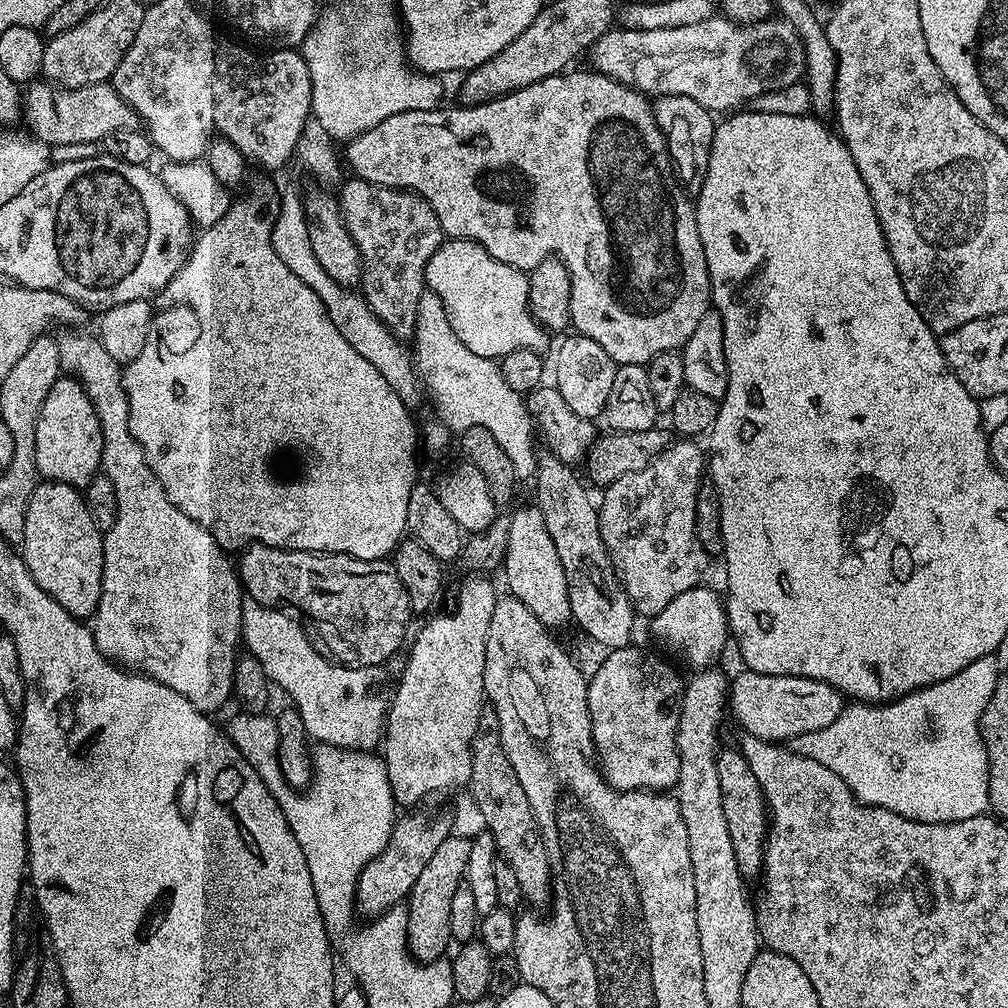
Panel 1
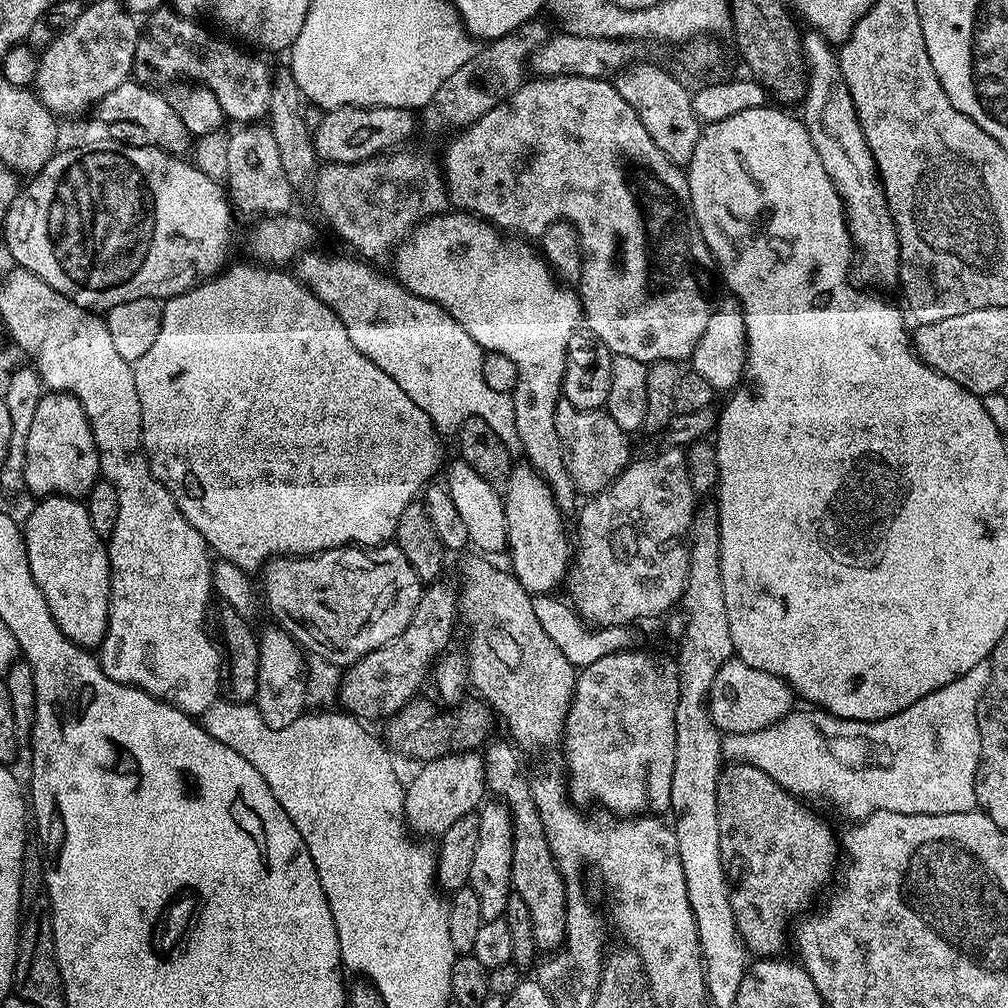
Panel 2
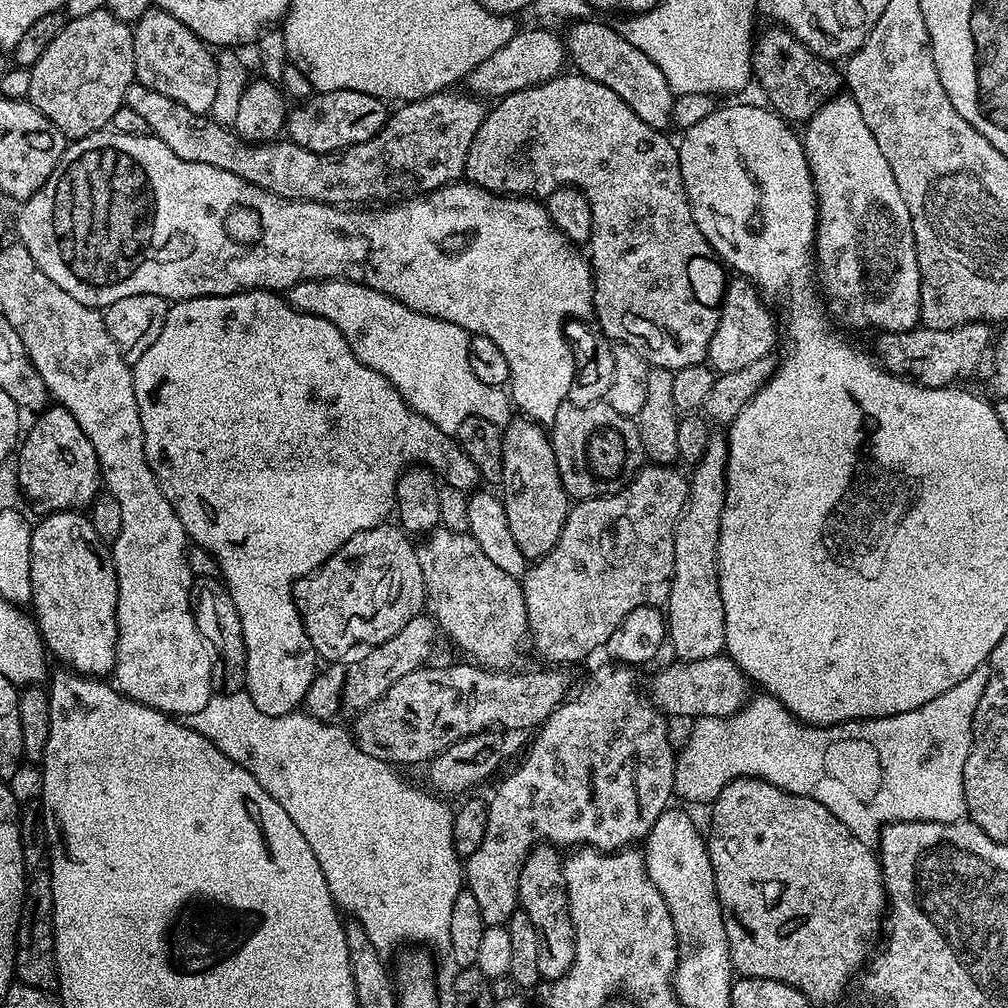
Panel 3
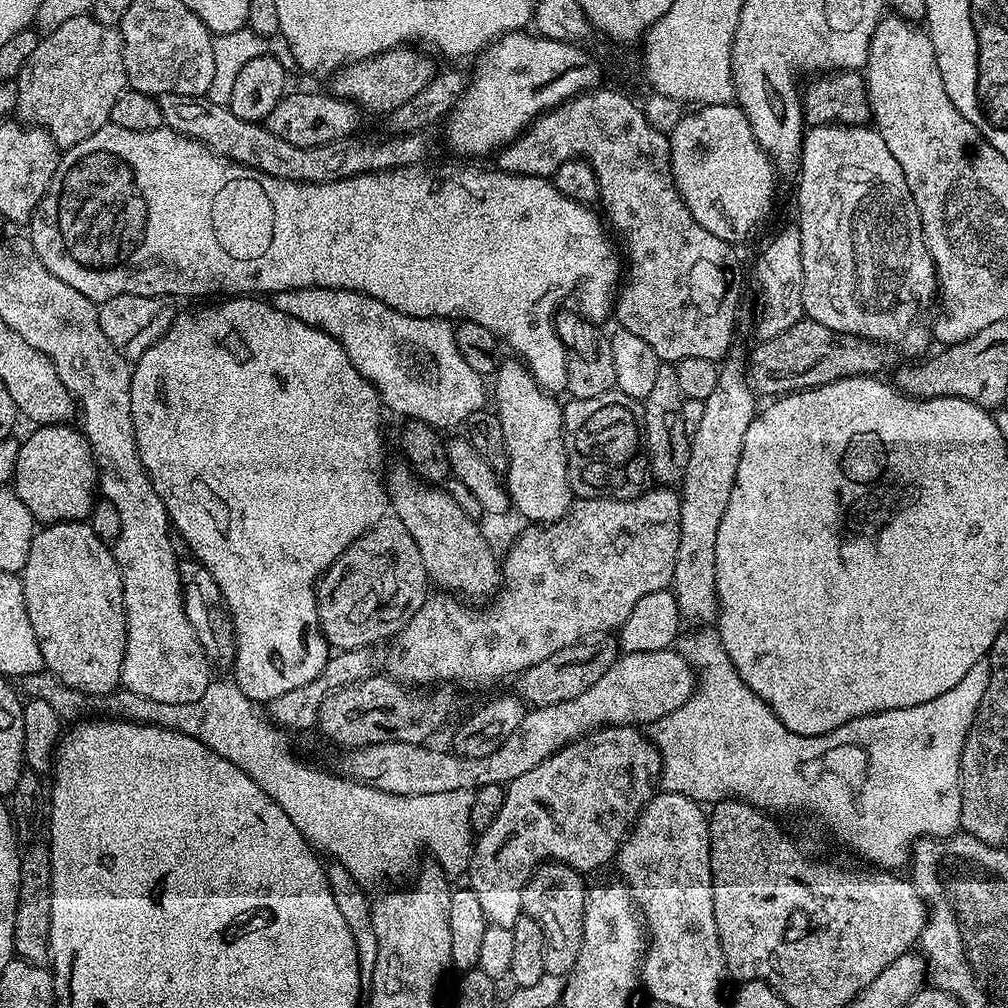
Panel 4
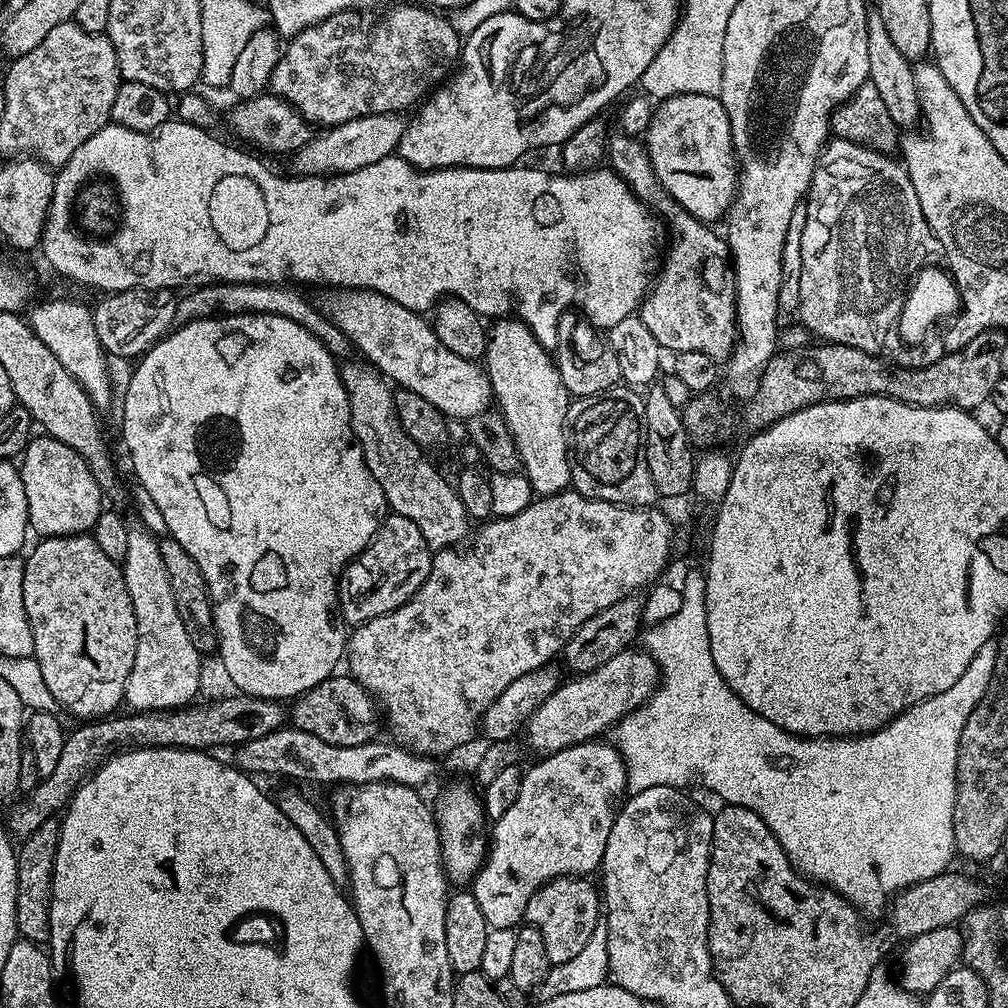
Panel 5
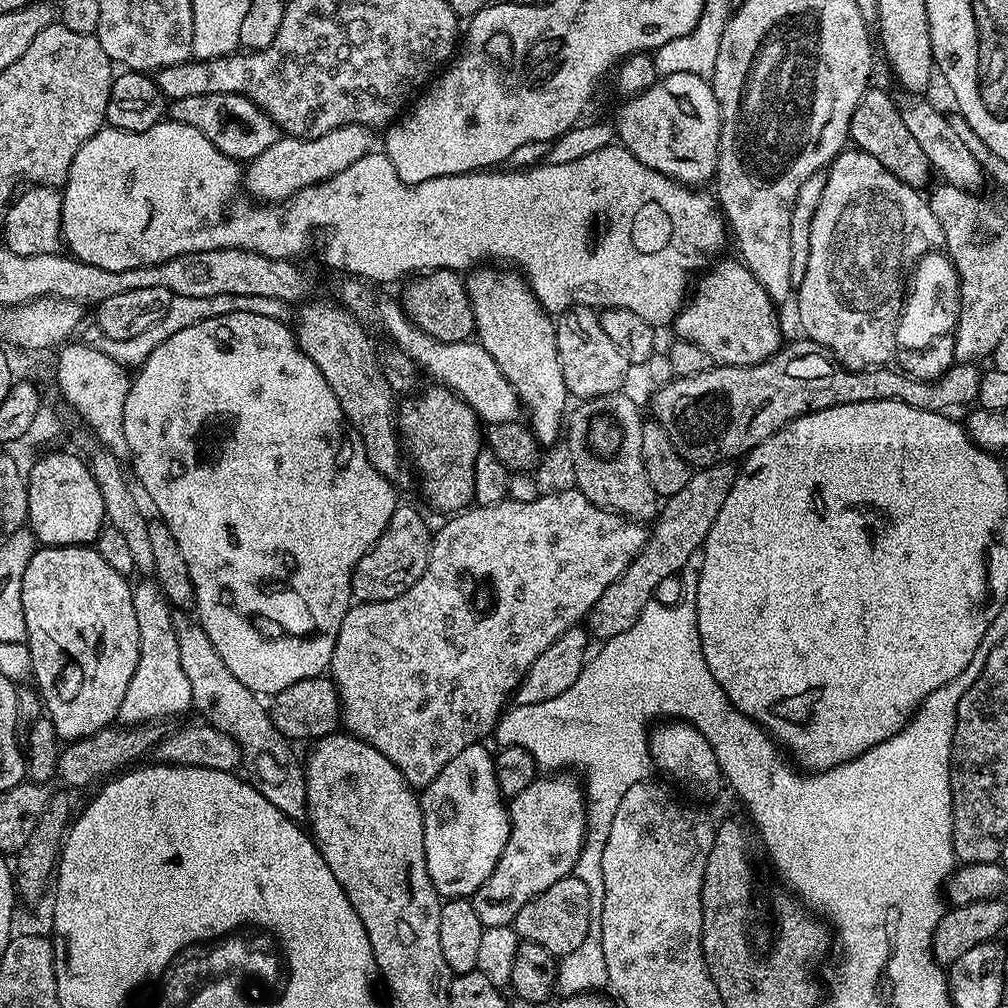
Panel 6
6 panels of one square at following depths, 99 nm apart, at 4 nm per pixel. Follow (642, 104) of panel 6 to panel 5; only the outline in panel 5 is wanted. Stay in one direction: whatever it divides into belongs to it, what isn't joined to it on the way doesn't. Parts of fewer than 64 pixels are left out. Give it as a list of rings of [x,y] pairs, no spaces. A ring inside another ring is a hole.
[[[678,94],[659,101],[655,105],[648,131],[642,136],[642,143],[648,150],[654,174],[658,174],[658,182],[662,182],[669,196],[676,199],[676,203],[683,206],[693,218],[713,222],[712,220],[723,221],[727,217],[738,191],[738,165],[732,145],[730,118],[726,118],[726,110],[719,96]]]

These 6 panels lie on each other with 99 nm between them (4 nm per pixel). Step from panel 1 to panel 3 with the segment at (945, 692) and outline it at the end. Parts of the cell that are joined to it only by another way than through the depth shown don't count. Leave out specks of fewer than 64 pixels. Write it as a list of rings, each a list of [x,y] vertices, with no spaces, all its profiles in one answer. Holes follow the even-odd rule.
[[[983,664],[978,666],[978,670],[966,674],[966,678],[962,678],[962,682],[958,682],[958,686],[950,686],[950,690],[946,690],[946,694],[938,694],[938,698],[926,702],[926,706],[918,706],[918,710],[910,710],[906,714],[898,714],[897,716],[883,716],[877,720],[849,720],[846,724],[830,724],[827,726],[813,726],[803,723],[797,720],[792,713],[787,712],[774,697],[758,694],[760,696],[749,699],[735,715],[727,718],[723,716],[702,716],[693,723],[696,725],[693,726],[692,733],[689,734],[688,741],[684,744],[684,749],[679,749],[676,757],[675,795],[681,796],[684,800],[689,800],[692,804],[708,806],[718,798],[720,791],[731,780],[740,780],[743,776],[751,776],[757,780],[765,780],[767,784],[773,784],[775,788],[780,788],[784,792],[793,792],[795,796],[809,796],[818,802],[822,802],[822,806],[826,806],[826,810],[830,810],[830,814],[834,814],[834,818],[842,821],[863,844],[867,845],[871,845],[879,837],[880,830],[885,824],[897,824],[899,820],[933,820],[943,824],[952,824],[955,820],[965,819],[966,816],[964,810],[964,767],[972,745],[972,715],[974,710],[978,710],[978,702],[986,690],[986,682],[989,678],[990,668],[987,664]]]

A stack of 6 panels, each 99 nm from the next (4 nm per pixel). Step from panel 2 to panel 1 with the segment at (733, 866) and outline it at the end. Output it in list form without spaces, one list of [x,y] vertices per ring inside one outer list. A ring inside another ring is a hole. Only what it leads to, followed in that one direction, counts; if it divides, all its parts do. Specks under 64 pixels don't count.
[[[721,747],[718,758],[718,786],[722,786],[722,810],[726,810],[726,826],[730,830],[730,842],[734,846],[734,858],[738,862],[738,870],[745,878],[759,877],[764,866],[764,841],[768,834],[768,809],[764,795],[758,786],[758,778],[754,778],[754,770],[746,762],[746,758],[735,747]]]

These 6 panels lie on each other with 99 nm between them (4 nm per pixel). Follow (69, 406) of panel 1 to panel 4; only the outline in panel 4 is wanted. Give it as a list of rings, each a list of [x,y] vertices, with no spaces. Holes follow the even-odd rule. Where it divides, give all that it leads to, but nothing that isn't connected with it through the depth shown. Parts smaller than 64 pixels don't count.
[[[67,423],[33,427],[28,437],[23,437],[14,477],[14,487],[18,498],[26,502],[32,519],[41,525],[65,524],[75,520],[84,522],[91,517],[92,507],[98,499],[98,477],[92,448],[79,427],[72,428]]]

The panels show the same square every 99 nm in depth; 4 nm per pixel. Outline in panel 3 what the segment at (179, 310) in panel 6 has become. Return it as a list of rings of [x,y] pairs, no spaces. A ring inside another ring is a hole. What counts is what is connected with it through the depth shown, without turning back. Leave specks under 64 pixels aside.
[[[343,278],[303,280],[301,284],[287,289],[286,301],[298,312],[321,316],[338,326],[342,338],[346,338],[353,354],[366,366],[370,366],[370,370],[378,370],[378,374],[385,376],[409,408],[413,408],[419,416],[425,416],[438,431],[455,434],[458,426],[462,426],[462,422],[466,422],[466,418],[471,416],[481,416],[486,418],[486,422],[494,422],[501,426],[509,423],[509,393],[478,382],[478,374],[474,374],[472,369],[469,333],[457,324],[410,310],[384,292],[369,288],[367,284],[356,284]]]

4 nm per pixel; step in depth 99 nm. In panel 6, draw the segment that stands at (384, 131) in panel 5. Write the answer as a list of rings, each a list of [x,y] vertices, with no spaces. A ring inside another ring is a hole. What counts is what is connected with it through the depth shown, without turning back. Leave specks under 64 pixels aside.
[[[364,124],[342,126],[338,130],[330,130],[330,134],[322,134],[309,140],[284,136],[276,140],[270,150],[262,150],[262,154],[255,156],[247,165],[242,176],[243,187],[249,197],[260,202],[289,200],[295,192],[334,178],[334,174],[346,170],[346,166],[354,166],[358,158],[373,151],[372,136],[373,129]]]

